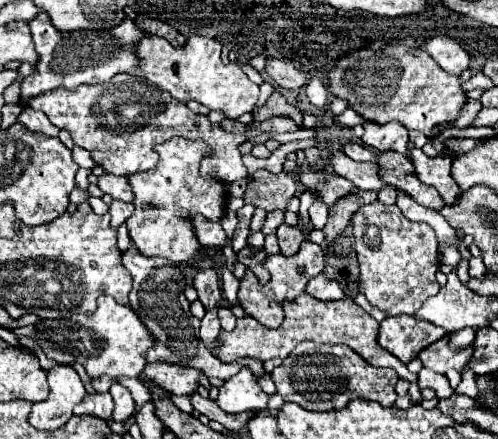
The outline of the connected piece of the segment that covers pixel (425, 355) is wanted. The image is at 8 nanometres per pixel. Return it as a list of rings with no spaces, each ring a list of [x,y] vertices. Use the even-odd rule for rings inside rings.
[[[474,330],[452,332],[440,342],[434,342],[432,346],[428,346],[428,350],[422,350],[418,358],[422,360],[424,368],[434,370],[438,374],[446,374],[446,370],[450,368],[462,372],[472,358],[474,334],[476,334]]]

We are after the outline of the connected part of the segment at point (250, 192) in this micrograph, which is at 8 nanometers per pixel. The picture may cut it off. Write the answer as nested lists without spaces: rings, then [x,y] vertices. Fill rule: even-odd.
[[[258,172],[256,178],[250,180],[244,192],[244,202],[262,208],[266,212],[272,210],[286,212],[286,206],[294,196],[294,192],[296,192],[296,182],[292,176],[284,172],[276,176],[268,172]]]

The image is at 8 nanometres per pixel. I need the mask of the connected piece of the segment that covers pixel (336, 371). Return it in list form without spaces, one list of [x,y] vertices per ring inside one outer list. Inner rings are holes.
[[[300,342],[300,346],[296,346],[270,376],[284,402],[296,402],[306,410],[340,410],[354,398],[372,400],[388,408],[394,406],[396,400],[396,372],[392,368],[370,366],[362,356],[344,344],[326,346],[316,342]]]

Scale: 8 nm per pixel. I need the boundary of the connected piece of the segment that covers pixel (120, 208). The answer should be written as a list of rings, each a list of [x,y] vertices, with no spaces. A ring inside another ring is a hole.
[[[114,200],[114,202],[110,204],[110,216],[112,216],[110,226],[112,226],[112,228],[118,228],[120,224],[124,224],[124,222],[126,222],[126,218],[128,218],[130,214],[132,214],[132,204]]]

